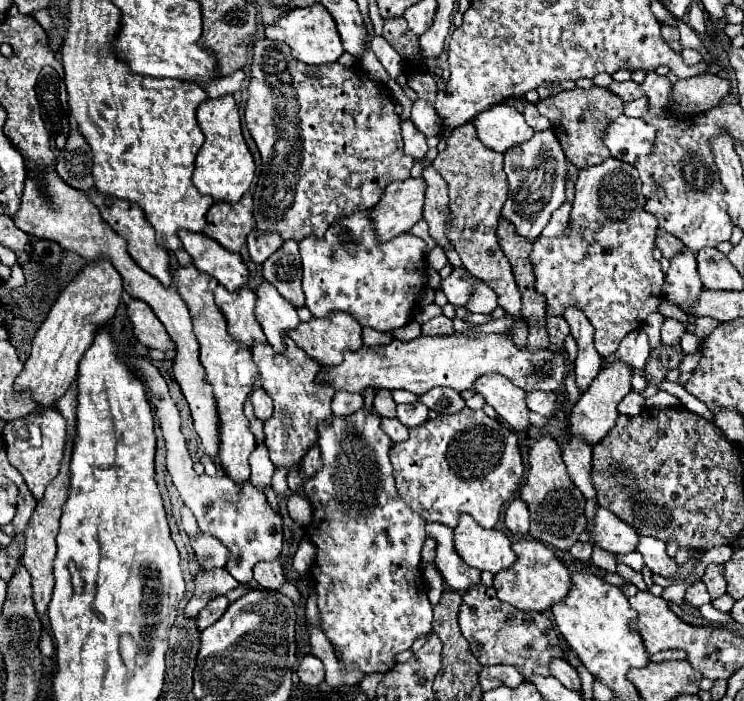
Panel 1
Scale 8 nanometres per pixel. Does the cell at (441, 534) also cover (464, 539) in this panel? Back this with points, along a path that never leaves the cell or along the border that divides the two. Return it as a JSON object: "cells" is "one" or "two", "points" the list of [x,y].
{"cells":"two","points":[[453,529],[453,543],[457,555],[467,565],[482,572]]}

